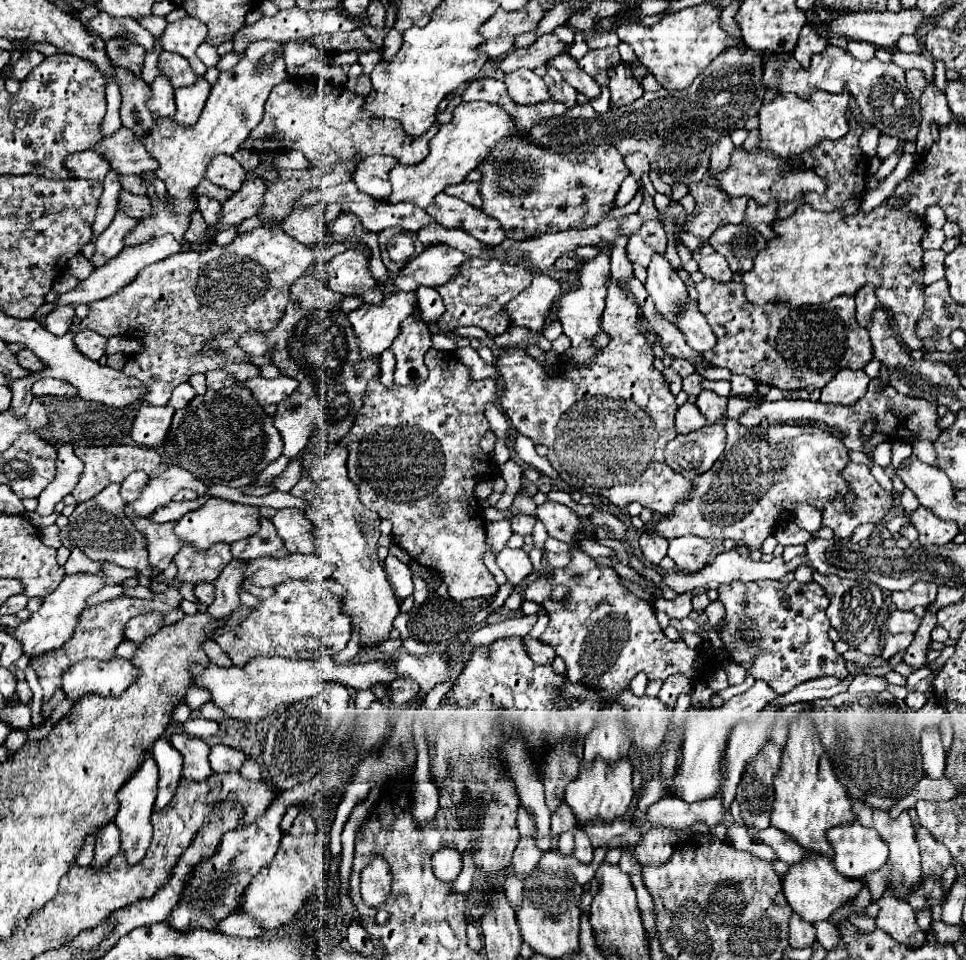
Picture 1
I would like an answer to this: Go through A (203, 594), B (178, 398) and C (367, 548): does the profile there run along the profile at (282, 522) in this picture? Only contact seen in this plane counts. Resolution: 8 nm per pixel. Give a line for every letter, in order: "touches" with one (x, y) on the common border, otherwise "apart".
A: apart
B: apart
C: touches (313, 526)

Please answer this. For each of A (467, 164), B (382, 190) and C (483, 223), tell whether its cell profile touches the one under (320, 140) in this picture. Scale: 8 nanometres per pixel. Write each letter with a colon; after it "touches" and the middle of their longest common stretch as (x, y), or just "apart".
A: touches (426, 154)
B: touches (378, 154)
C: apart

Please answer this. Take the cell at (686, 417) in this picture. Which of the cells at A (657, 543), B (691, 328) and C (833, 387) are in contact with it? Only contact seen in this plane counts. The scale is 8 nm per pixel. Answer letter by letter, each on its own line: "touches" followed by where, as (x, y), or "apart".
A: apart
B: apart
C: apart

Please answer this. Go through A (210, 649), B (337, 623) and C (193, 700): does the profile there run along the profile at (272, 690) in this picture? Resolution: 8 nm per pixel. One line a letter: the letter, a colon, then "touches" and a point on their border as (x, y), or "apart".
A: touches (220, 665)
B: touches (273, 656)
C: touches (203, 689)

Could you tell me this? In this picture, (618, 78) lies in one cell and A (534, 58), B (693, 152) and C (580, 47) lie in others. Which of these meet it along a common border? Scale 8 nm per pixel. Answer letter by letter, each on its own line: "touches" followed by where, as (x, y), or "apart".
A: apart
B: touches (629, 103)
C: apart

